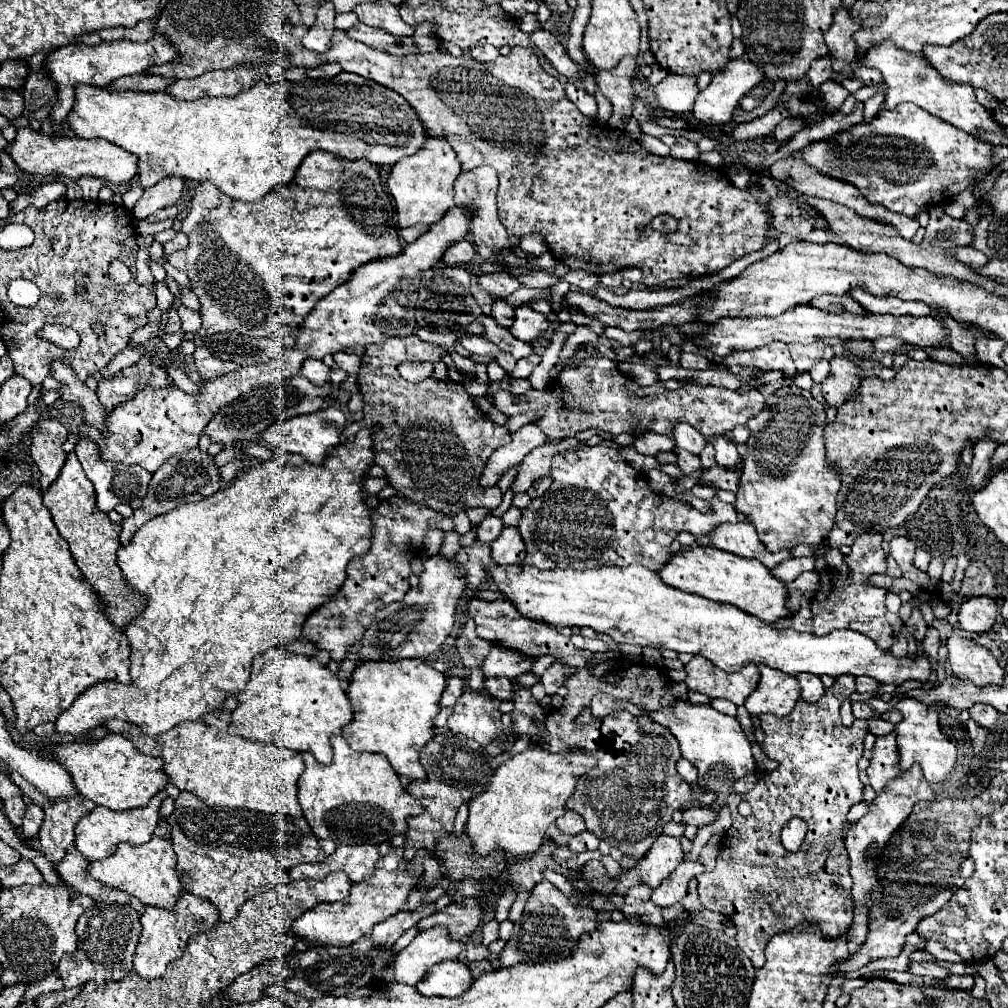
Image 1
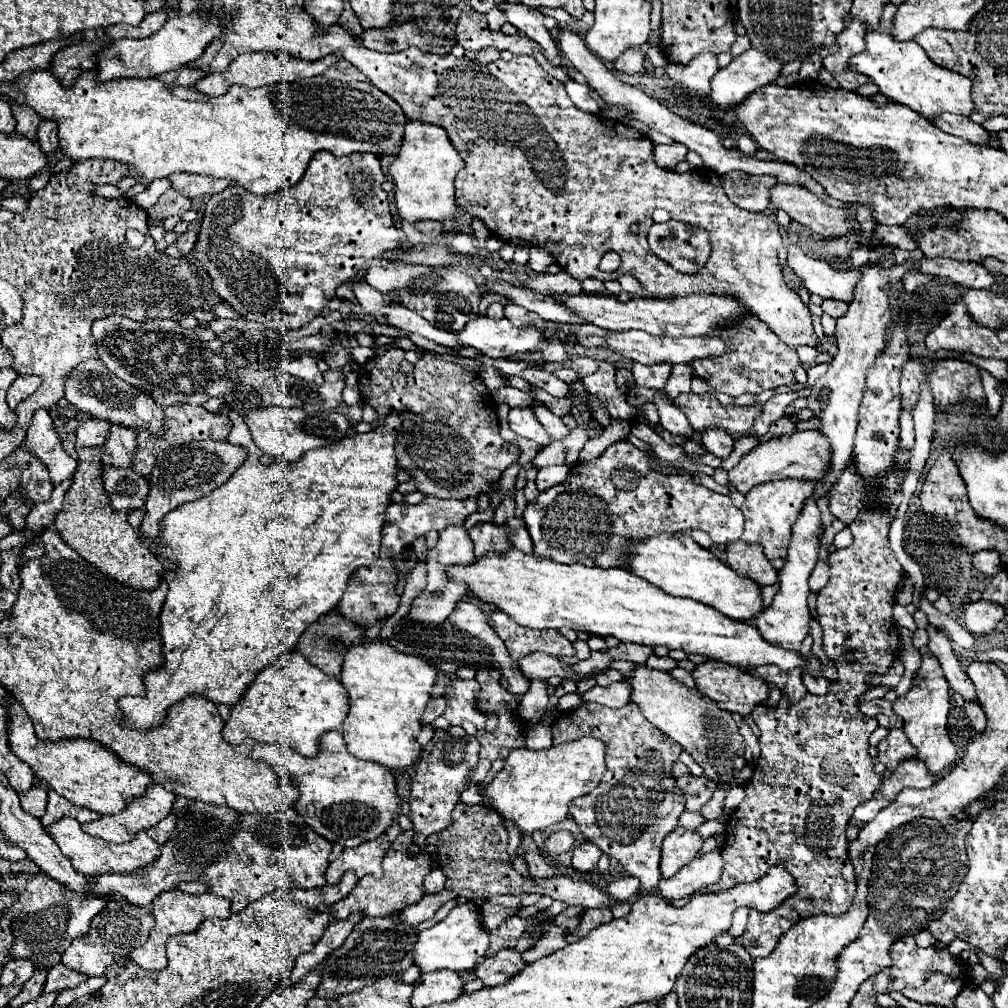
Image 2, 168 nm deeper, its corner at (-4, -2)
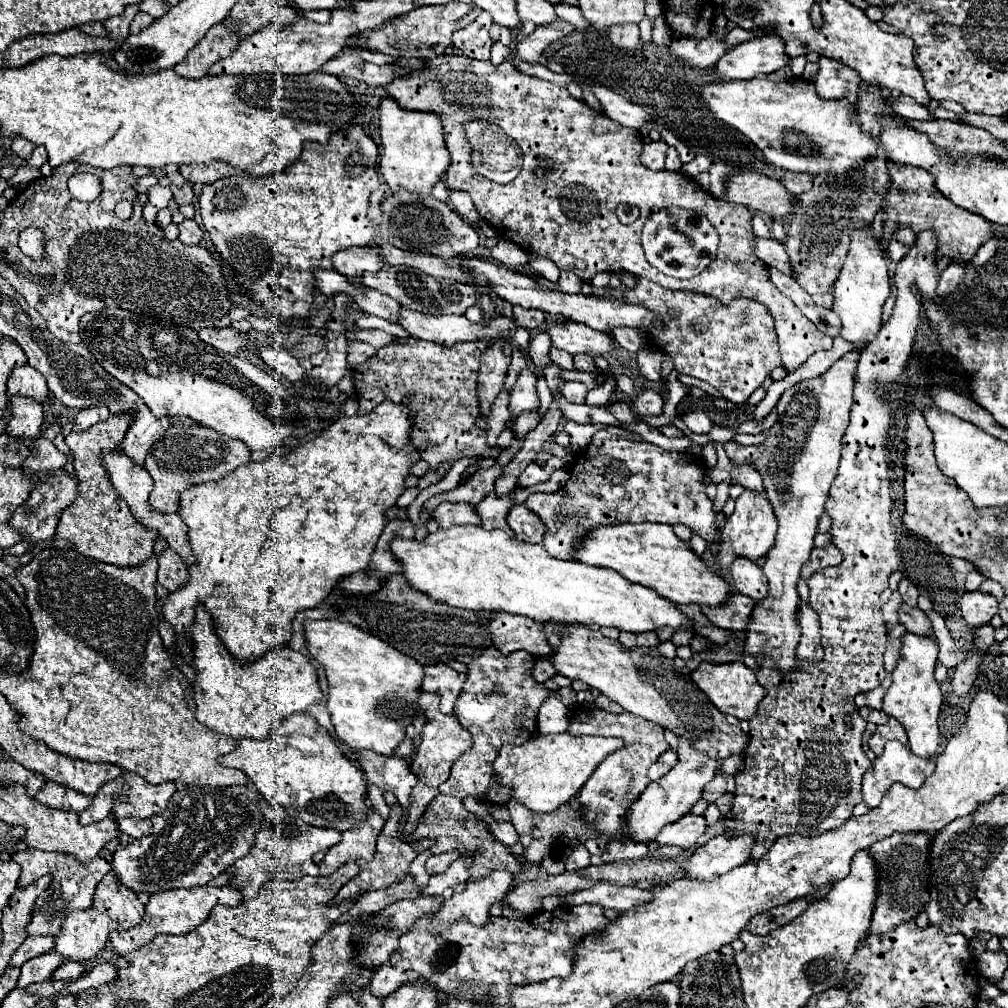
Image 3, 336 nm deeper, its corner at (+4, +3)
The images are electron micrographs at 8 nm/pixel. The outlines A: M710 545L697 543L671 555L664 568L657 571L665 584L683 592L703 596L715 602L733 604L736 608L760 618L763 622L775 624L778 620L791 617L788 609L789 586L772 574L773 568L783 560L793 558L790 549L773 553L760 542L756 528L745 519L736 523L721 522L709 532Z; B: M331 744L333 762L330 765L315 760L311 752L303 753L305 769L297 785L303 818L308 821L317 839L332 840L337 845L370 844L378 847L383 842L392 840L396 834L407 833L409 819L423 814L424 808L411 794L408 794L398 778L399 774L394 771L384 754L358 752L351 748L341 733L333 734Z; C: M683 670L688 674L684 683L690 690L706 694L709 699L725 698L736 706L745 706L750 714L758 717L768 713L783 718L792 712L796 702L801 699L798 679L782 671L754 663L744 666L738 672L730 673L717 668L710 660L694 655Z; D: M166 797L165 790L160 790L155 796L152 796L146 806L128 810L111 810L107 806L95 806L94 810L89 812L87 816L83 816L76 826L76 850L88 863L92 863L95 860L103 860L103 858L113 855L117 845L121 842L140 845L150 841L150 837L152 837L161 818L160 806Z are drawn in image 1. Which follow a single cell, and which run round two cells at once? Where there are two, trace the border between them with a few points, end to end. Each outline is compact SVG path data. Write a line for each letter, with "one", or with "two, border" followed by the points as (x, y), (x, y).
A: two, border (710, 545), (735, 555), (755, 558), (770, 571)
B: one
C: two, border (760, 666), (758, 668), (759, 679), (754, 689), (745, 698), (743, 705)
D: one

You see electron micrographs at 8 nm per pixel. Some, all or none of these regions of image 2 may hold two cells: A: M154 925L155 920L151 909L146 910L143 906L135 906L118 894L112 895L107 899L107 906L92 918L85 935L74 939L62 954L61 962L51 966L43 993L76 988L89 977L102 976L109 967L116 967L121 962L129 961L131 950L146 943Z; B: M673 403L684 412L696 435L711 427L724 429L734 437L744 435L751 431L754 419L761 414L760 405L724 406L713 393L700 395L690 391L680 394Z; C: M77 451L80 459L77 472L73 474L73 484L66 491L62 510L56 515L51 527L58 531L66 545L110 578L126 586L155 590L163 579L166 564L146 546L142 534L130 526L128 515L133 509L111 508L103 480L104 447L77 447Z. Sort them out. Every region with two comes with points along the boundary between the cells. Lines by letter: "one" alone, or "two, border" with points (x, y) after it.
A: two, border (61, 960), (70, 968), (84, 973), (88, 977)
B: one
C: one

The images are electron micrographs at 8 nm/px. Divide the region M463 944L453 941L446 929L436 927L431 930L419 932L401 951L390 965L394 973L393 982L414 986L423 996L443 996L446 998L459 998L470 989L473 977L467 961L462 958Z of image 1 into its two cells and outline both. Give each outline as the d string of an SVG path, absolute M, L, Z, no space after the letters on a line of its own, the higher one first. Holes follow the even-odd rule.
M436 927L419 932L390 965L394 973L393 982L417 986L434 964L444 960L457 960L462 956L463 944L453 941L446 929Z
M462 957L457 960L444 960L434 964L415 987L423 996L459 998L473 984L470 972L467 961Z

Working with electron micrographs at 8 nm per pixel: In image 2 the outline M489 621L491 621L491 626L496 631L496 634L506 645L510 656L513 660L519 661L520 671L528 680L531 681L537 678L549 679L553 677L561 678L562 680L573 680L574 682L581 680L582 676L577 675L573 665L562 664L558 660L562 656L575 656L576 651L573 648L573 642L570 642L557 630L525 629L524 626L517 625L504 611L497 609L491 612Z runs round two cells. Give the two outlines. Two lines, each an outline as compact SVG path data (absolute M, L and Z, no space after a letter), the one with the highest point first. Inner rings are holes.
M495 610L489 616L491 626L502 642L506 645L508 653L513 660L539 651L555 657L575 656L573 642L566 639L560 632L553 629L534 630L519 626L504 611Z
M541 651L529 654L519 661L520 671L530 681L537 678L549 679L553 677L574 682L581 680L582 676L577 675L573 665L562 664L558 658Z

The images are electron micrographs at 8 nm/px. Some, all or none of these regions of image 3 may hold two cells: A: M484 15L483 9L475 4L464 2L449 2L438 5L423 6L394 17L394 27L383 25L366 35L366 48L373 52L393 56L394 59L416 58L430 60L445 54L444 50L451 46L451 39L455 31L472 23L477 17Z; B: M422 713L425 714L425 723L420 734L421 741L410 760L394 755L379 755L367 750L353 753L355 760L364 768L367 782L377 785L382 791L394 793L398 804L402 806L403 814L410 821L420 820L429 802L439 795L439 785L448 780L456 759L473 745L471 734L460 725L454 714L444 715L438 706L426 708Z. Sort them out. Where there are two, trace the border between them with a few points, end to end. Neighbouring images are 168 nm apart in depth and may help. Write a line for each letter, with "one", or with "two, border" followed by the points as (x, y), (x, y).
A: one
B: two, border (409, 760), (409, 768), (416, 778), (416, 784), (411, 789), (405, 815)

